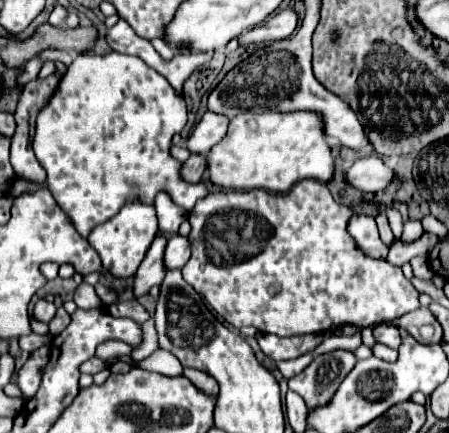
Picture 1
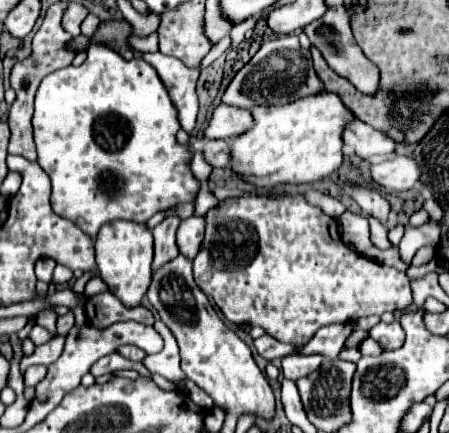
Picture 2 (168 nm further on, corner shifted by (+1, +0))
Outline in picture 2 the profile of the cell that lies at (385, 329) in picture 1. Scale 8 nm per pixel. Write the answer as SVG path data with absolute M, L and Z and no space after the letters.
M379 321L379 323L369 331L369 335L371 335L385 351L389 351L389 349L399 349L399 347L403 345L403 341L405 341L405 333L403 333L399 321L393 321L393 323L383 323L383 321Z

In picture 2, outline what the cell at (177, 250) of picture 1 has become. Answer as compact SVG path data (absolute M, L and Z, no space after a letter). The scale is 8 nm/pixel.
M193 215L193 217L183 219L183 223L179 225L179 231L177 231L179 251L185 253L185 257L195 259L195 255L201 247L203 235L205 235L205 217L203 215L199 215L199 217Z

